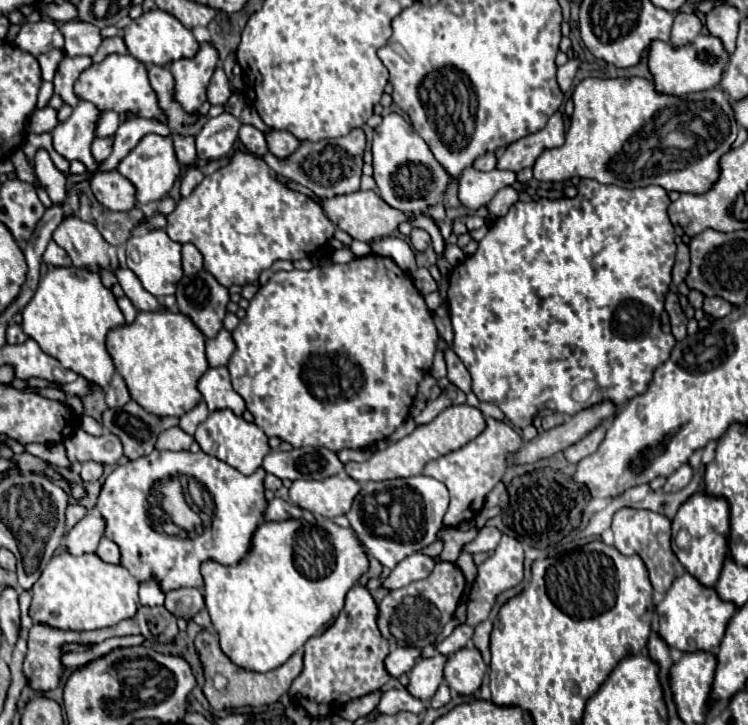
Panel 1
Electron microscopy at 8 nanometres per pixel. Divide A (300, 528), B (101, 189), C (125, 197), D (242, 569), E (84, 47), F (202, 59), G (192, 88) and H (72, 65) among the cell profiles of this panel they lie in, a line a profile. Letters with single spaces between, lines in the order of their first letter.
A D
B C
E
F G
H

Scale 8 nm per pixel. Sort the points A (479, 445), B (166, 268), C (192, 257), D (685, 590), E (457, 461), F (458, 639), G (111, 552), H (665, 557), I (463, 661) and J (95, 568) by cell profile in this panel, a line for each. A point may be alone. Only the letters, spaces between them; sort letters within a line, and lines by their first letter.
A E
B
C
D
F
G
H
I
J

